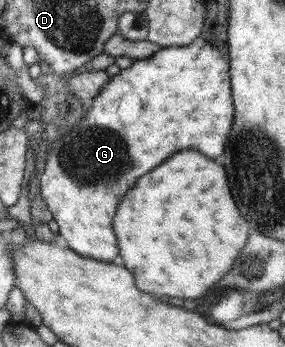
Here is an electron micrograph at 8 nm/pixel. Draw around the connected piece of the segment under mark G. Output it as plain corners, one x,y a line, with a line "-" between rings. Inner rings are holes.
201,37
195,38
188,46
160,49
149,58
135,60
128,68
109,77
99,88
99,94
87,102
85,116
74,128
61,134
58,142
51,142
39,177
39,193
68,250
93,261
111,263
117,256
117,239
111,230
113,210
139,176
185,148
197,150
205,154
205,158
217,158
223,154
233,122
233,100
227,70
228,58
221,55
211,41
206,42

